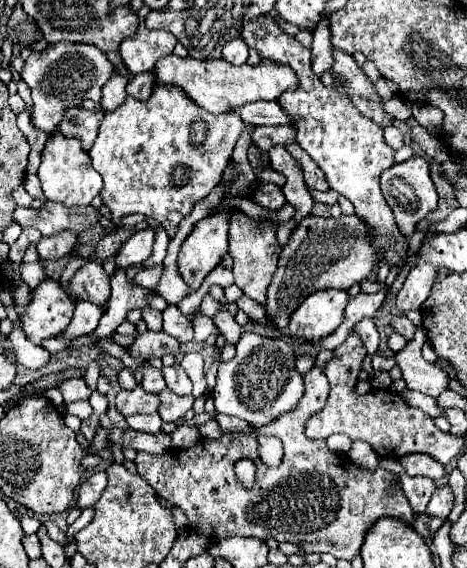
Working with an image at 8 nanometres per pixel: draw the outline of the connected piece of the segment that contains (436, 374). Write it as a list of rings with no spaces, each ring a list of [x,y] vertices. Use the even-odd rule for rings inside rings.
[[[417,327],[417,333],[407,343],[407,347],[401,349],[399,353],[395,353],[393,357],[397,361],[397,367],[403,371],[407,389],[417,389],[425,395],[439,397],[447,389],[449,375],[437,363],[429,363],[421,357],[423,335],[425,335],[425,331],[421,327]]]

